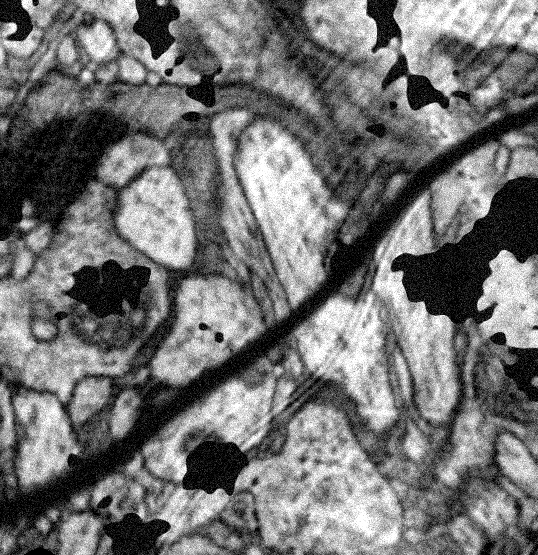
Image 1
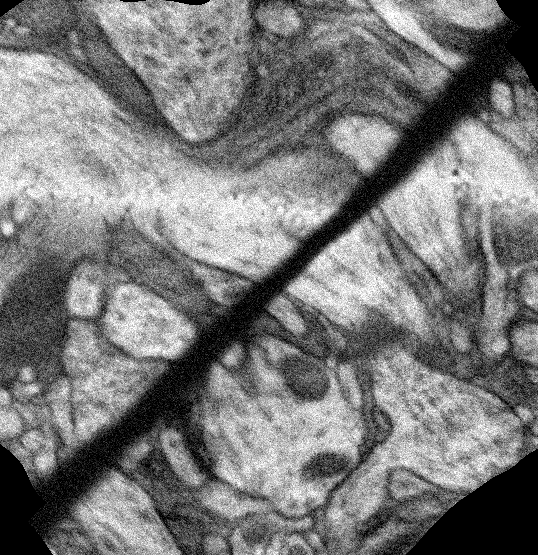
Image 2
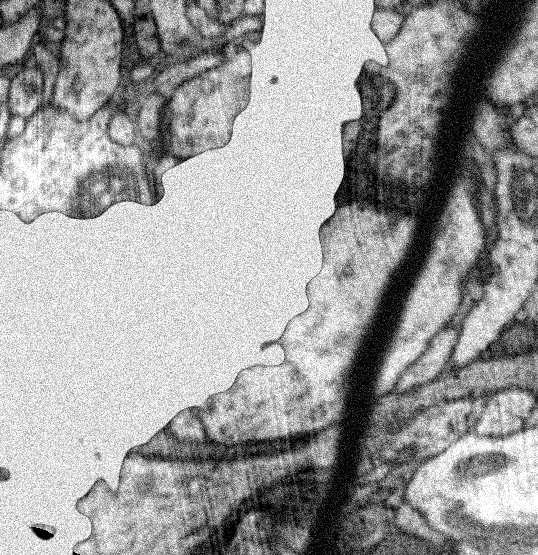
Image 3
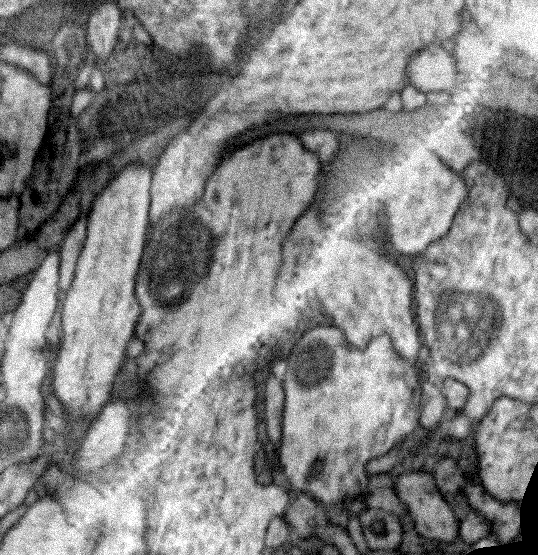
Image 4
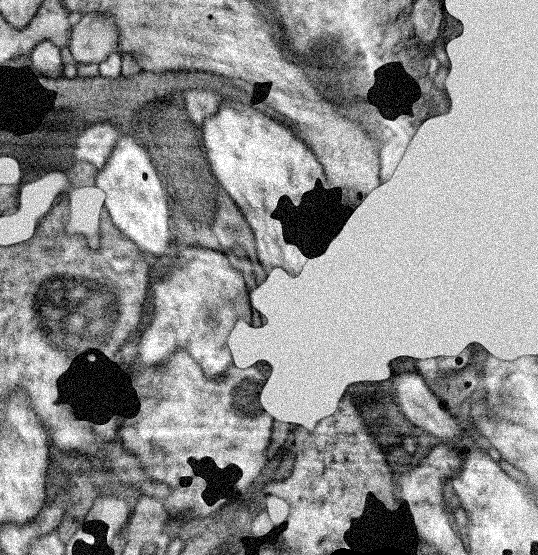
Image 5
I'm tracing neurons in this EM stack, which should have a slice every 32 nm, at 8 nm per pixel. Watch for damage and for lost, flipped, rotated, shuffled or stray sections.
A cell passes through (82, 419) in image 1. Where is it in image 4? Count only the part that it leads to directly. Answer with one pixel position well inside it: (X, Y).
(458, 393)

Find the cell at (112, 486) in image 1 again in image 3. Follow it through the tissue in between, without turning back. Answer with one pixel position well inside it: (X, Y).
(207, 26)

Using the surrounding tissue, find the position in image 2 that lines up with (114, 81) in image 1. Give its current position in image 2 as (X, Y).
(32, 213)

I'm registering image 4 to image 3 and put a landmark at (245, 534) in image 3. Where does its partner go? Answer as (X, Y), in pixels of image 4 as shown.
(225, 43)

